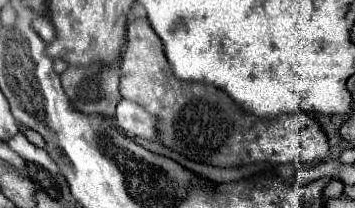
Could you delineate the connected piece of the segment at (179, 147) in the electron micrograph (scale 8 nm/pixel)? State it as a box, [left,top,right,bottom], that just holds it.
[121,17,329,167]

